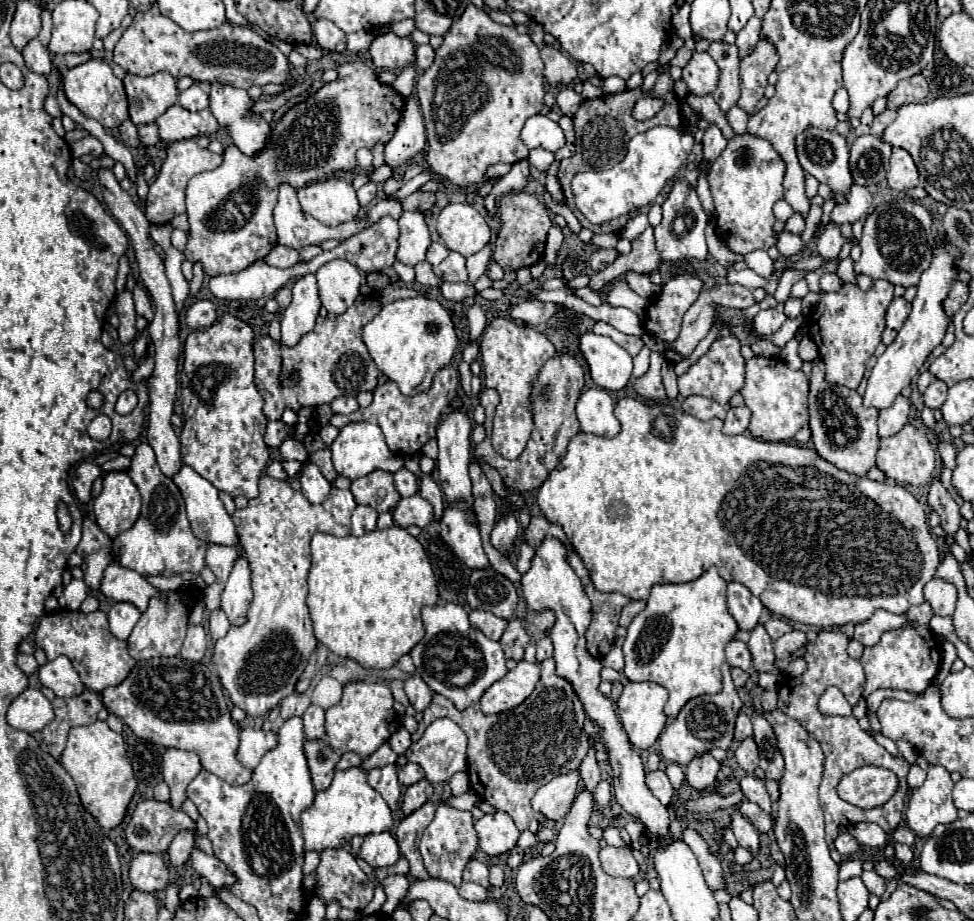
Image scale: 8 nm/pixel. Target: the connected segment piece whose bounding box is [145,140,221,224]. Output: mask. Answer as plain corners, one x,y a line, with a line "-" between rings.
195,140
173,142
167,150
167,160
163,162
155,182
149,186
145,210
147,220
151,223
164,224
169,222
177,212
185,212
185,184
187,184
187,180
199,172
215,170
217,166
221,166
221,156
213,154
211,150
199,148

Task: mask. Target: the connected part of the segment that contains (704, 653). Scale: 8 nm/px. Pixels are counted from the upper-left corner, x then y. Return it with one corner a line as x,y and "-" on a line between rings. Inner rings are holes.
711,566
697,580
685,584
657,584
651,590
647,606
627,628
623,642
625,668
629,682
657,682
669,692
665,706
667,718
677,718
679,710
701,694
721,690
721,664
725,646
737,634
737,622
725,606
727,582

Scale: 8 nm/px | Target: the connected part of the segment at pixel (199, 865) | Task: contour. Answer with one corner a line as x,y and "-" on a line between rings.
195,848
191,852
191,862
193,862
195,872
215,888
223,888
223,886
229,886
235,882
233,874
227,870
227,866
219,858
215,858
213,854
205,854
203,850

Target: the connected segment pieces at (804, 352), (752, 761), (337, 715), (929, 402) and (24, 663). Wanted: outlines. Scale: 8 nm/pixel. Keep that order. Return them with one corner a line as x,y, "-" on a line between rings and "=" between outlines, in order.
803,338
799,342
799,358
803,362
815,362
819,358
819,352
817,352
817,346
813,344
811,338
=
753,738
741,740
739,748
735,750
735,760
747,772
753,772
759,766
759,752
757,752
757,744
753,742
=
347,682
343,688
343,698
339,704
325,712
325,730
329,744
341,752
355,752
361,758
371,756
389,736
399,728
399,718
393,710
391,688
383,682
=
933,380
933,382
929,384
929,388
925,390
925,394
923,394
925,406
929,406
931,410
941,408
943,402
945,402
945,398
947,398
947,386
945,386
945,382
941,382
941,380
=
19,654
19,656
17,656
17,666
19,666
27,676
33,674
33,672
37,672
37,668
39,668
37,660
35,660
33,656
27,656
27,654

